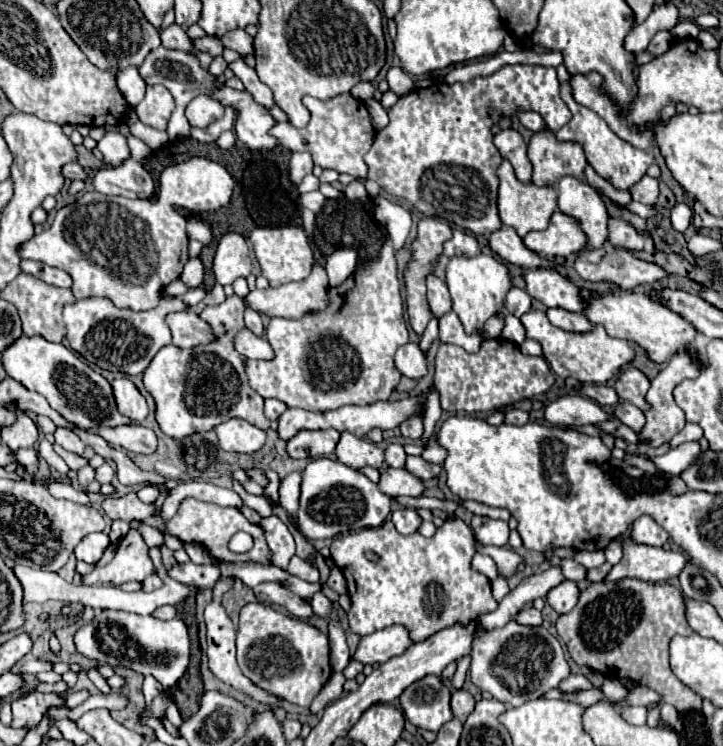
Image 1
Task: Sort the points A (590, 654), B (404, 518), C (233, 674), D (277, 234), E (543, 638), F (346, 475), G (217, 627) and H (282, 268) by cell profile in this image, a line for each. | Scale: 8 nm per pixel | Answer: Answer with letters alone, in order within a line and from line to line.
A
B
C G
D H
E
F

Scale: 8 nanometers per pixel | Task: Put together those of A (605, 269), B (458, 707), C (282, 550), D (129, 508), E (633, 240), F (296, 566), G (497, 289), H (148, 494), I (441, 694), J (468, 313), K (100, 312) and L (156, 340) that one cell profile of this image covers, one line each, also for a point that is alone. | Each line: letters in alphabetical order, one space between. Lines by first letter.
A
B
C
D
E
F
G J
H
I
K L

